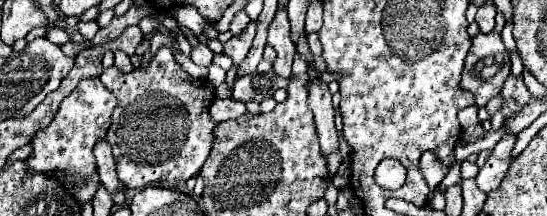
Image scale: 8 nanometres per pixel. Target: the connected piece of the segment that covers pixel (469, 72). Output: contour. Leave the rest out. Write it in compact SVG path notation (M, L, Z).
M479 33L473 37L473 45L471 51L465 59L465 69L463 69L463 79L461 79L461 87L471 91L475 95L475 103L477 107L487 105L489 99L493 99L495 95L499 95L505 79L511 73L511 63L509 63L509 53L501 41L499 33Z

